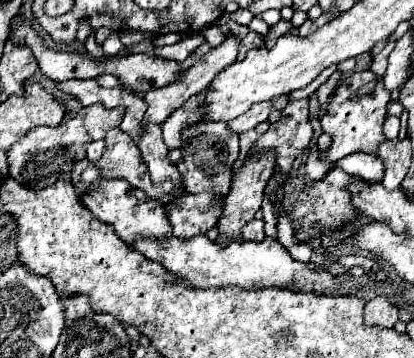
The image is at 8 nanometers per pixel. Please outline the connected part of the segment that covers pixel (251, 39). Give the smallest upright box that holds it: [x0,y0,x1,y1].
[237,32,263,60]

